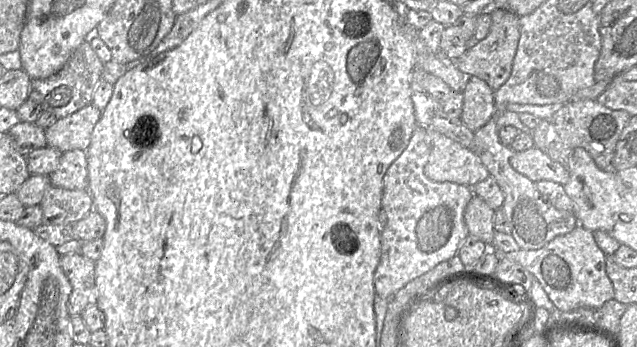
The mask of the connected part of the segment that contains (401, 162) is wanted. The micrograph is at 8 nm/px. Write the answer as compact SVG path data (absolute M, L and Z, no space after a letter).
M417 126L407 148L390 165L383 179L382 209L386 212L387 224L381 233L381 259L374 274L375 292L382 298L391 298L413 279L454 257L469 235L464 213L468 203L475 196L474 186L430 180L424 173L430 153L427 128Z

